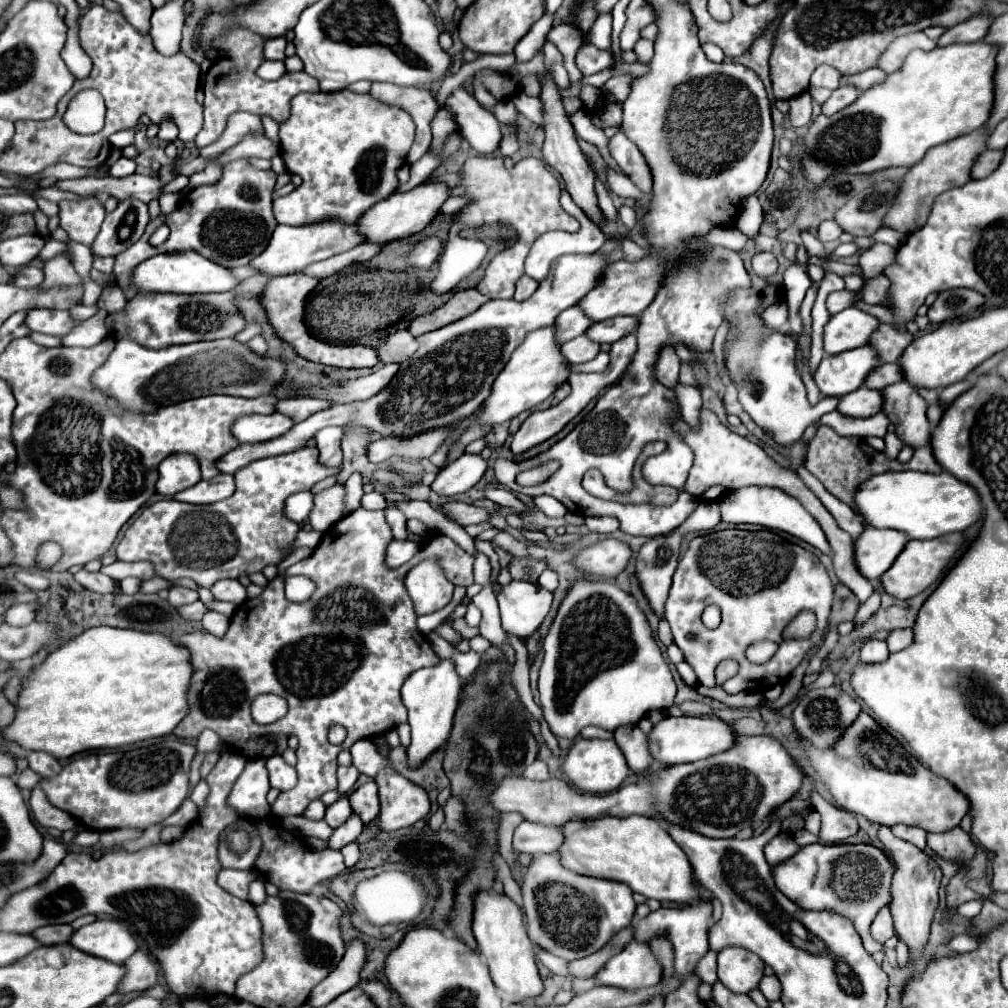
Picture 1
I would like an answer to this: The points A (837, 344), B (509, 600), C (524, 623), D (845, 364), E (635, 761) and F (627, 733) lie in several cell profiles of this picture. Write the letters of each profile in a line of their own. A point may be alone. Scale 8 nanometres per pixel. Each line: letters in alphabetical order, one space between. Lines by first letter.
A
B C
D
E F

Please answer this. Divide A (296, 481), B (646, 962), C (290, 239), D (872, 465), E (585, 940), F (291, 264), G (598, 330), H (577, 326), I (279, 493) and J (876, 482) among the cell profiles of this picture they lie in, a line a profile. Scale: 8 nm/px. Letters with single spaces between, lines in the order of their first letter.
A I
B
C F
D
E
G
H
J

